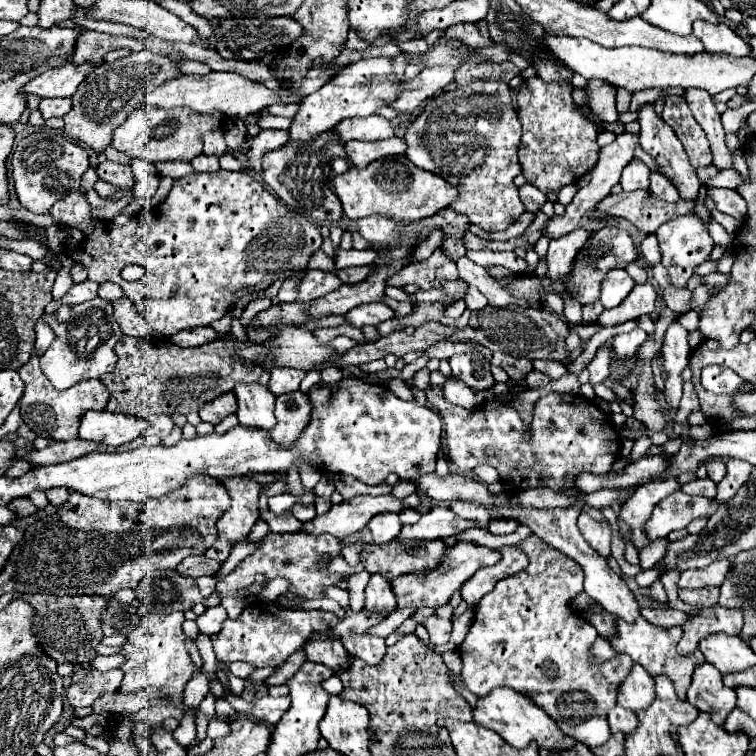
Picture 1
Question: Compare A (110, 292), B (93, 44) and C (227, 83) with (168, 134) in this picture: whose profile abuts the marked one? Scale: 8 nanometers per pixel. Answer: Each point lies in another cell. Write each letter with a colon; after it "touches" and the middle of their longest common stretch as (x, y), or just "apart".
A: apart
B: apart
C: touches (183, 107)

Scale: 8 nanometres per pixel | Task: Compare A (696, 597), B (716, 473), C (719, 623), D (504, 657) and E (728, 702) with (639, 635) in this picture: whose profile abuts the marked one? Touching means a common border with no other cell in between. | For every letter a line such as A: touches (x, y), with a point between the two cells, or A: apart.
A: apart
B: apart
C: touches (677, 644)
D: touches (628, 656)
E: touches (691, 679)

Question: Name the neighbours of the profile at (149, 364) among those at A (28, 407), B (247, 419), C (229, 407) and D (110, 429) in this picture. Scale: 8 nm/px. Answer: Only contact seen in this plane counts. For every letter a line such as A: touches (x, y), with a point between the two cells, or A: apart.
A: touches (108, 392)
B: touches (243, 382)
C: touches (214, 398)
D: touches (127, 414)

